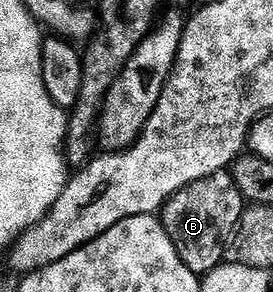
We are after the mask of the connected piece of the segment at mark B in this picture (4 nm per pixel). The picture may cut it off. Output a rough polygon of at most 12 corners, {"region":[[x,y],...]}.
{"region":[[232,172],[180,189],[161,225],[192,273],[226,260],[247,202]]}

